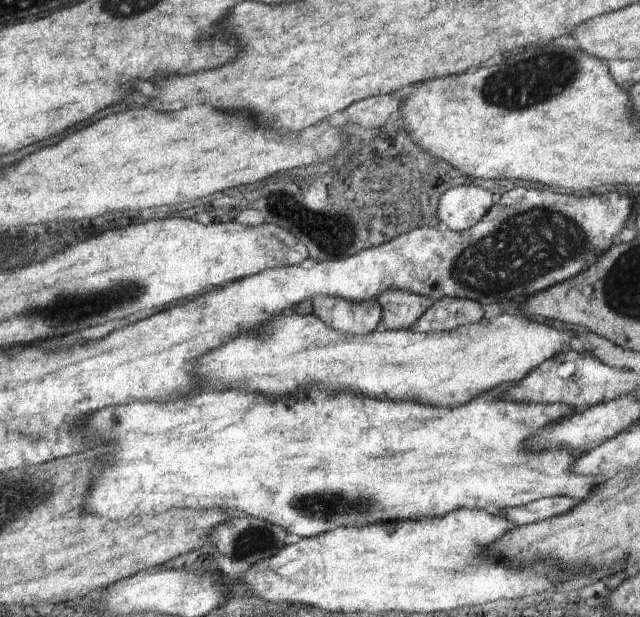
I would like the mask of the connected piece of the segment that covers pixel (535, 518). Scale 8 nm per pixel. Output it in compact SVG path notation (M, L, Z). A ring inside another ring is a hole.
M558 495L544 497L516 508L508 506L508 508L502 510L501 514L515 527L536 524L537 522L542 522L542 520L562 516L568 510L572 510L576 504L578 504L578 500L575 498Z

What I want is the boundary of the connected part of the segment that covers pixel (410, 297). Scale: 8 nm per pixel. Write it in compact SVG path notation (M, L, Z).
M383 290L377 298L382 306L381 327L409 329L432 306L433 300L406 290Z

